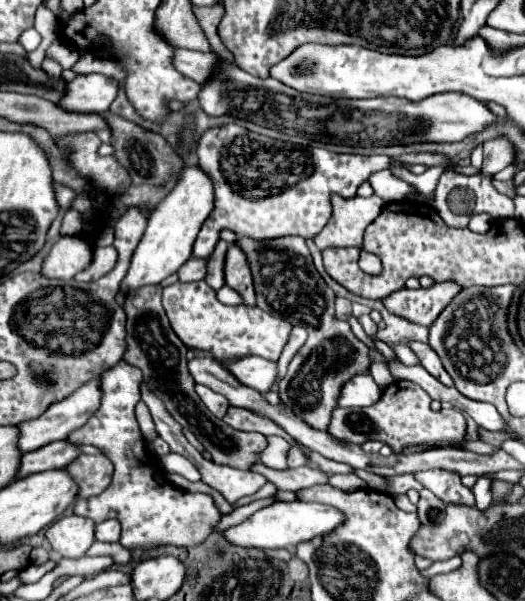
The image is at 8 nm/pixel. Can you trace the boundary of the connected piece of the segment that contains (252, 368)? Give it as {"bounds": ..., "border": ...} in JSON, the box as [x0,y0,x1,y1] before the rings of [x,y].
{"bounds":[221,356,277,394],"border":[[[255,356],[221,362],[221,366],[227,368],[231,374],[235,374],[235,378],[243,386],[249,386],[261,394],[265,394],[271,388],[271,384],[275,382],[275,376],[277,376],[275,362],[267,362],[265,358],[255,358]]]}

